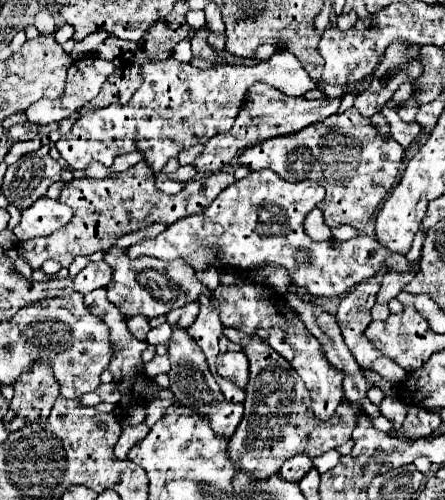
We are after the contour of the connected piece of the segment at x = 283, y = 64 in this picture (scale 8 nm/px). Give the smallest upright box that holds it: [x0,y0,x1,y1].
[56,51,317,173]

